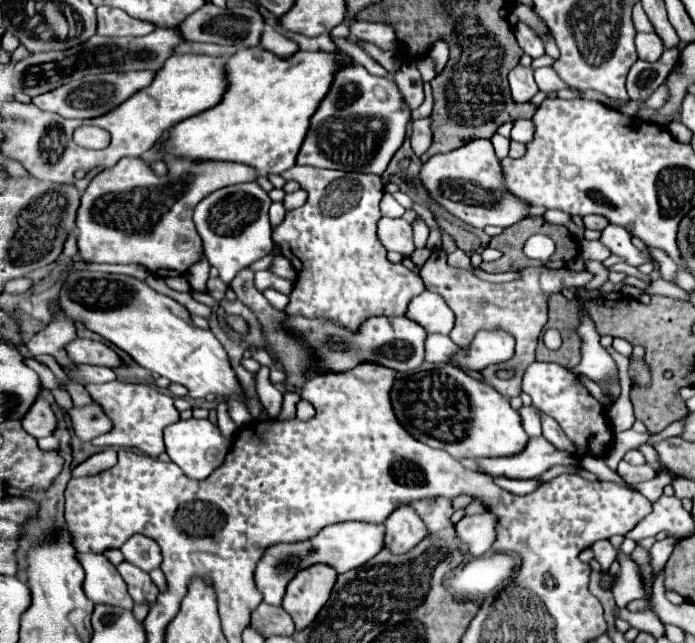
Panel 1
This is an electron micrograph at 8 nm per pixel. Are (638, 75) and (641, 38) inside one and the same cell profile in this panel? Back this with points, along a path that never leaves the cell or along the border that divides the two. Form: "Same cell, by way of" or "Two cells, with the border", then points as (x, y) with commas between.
Two cells, with the border (638, 59), (645, 60), (645, 62), (656, 62), (663, 55), (663, 52), (666, 49)

